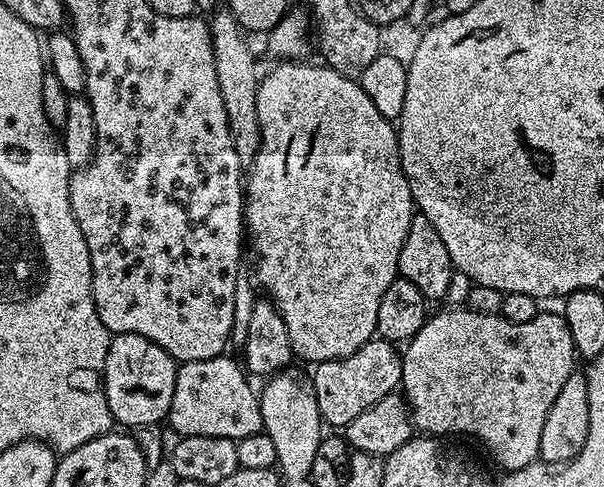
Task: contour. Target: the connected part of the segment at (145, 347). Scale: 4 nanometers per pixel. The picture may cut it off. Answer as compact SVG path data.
M135 333L113 335L105 358L105 396L114 424L125 429L156 428L157 422L160 419L162 422L171 409L178 366L176 359L147 337L139 337Z

